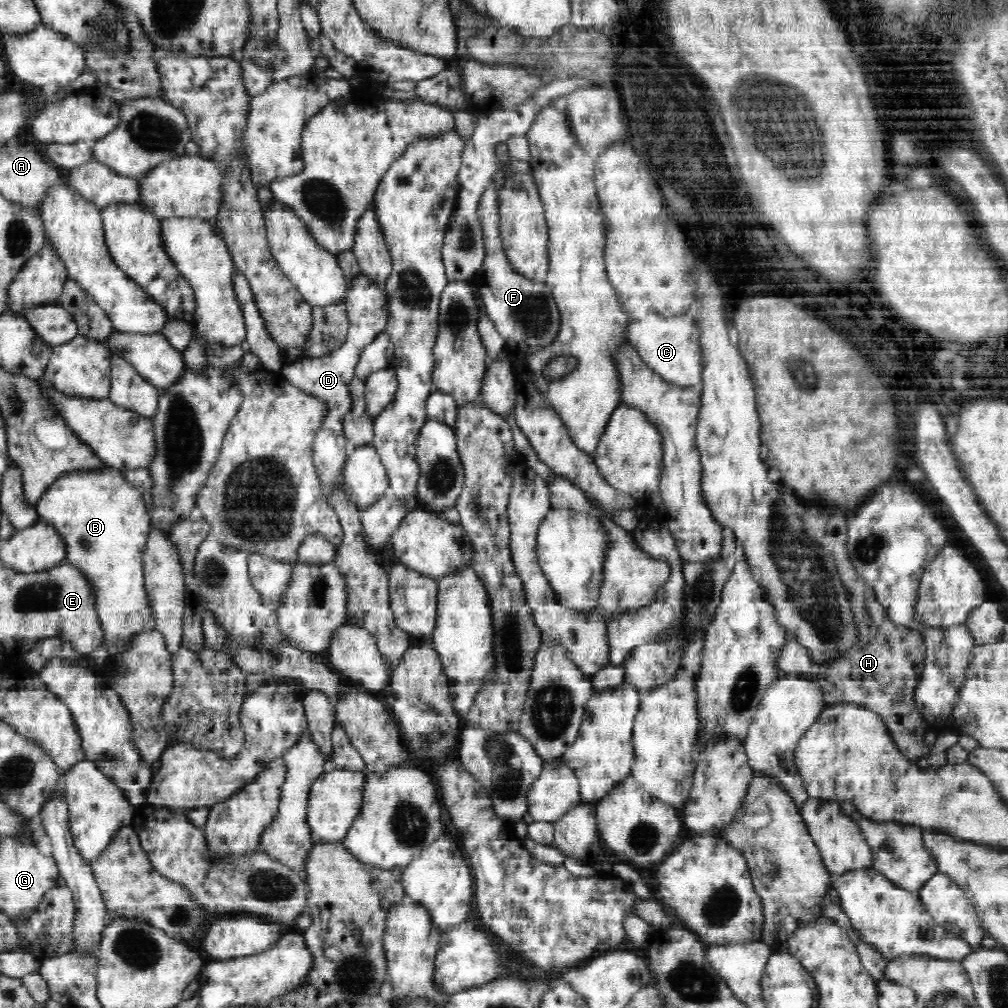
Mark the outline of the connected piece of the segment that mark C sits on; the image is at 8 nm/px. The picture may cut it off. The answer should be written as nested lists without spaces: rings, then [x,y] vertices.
[[[668,309],[662,314],[646,316],[644,320],[630,323],[626,330],[628,340],[640,358],[656,374],[666,382],[686,388],[700,388],[702,382],[703,361],[701,360],[701,347],[699,346],[700,333],[697,332],[693,315],[681,314],[680,317],[671,314]]]

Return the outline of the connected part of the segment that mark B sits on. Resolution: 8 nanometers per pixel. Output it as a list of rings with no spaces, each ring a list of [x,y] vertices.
[[[112,467],[112,470],[96,470],[96,474],[90,474],[90,471],[84,471],[84,474],[68,474],[68,478],[60,477],[60,482],[56,482],[56,486],[52,486],[52,490],[48,490],[47,493],[44,494],[44,498],[40,498],[40,501],[35,507],[36,511],[38,511],[40,521],[52,525],[57,530],[57,533],[60,534],[61,540],[64,541],[65,563],[76,567],[93,587],[95,609],[97,617],[100,619],[101,629],[103,630],[103,642],[108,645],[110,656],[119,655],[121,651],[124,651],[126,643],[128,643],[137,632],[155,629],[155,622],[150,612],[148,595],[145,589],[143,564],[143,553],[146,552],[148,534],[152,529],[151,518],[149,511],[146,509],[143,494],[130,484],[130,482],[125,481],[123,473]]]

